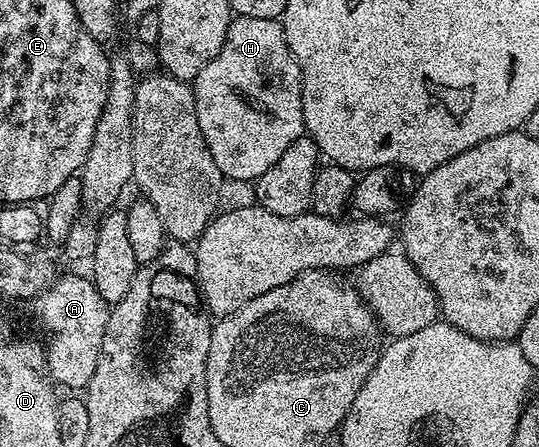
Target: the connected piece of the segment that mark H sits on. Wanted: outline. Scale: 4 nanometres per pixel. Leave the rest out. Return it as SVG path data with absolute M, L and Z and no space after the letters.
M246 16L230 19L227 38L223 42L219 54L215 54L215 58L211 58L211 62L207 62L207 66L203 66L203 70L199 70L199 74L191 81L191 87L195 98L195 114L199 118L199 130L203 130L207 150L211 150L211 158L215 158L215 166L219 166L221 175L226 181L249 180L249 182L256 182L263 174L267 174L267 170L271 170L271 166L275 166L275 162L279 162L283 150L287 150L287 146L291 146L291 142L306 135L303 98L301 97L301 71L287 46L287 38L280 19L247 18Z

